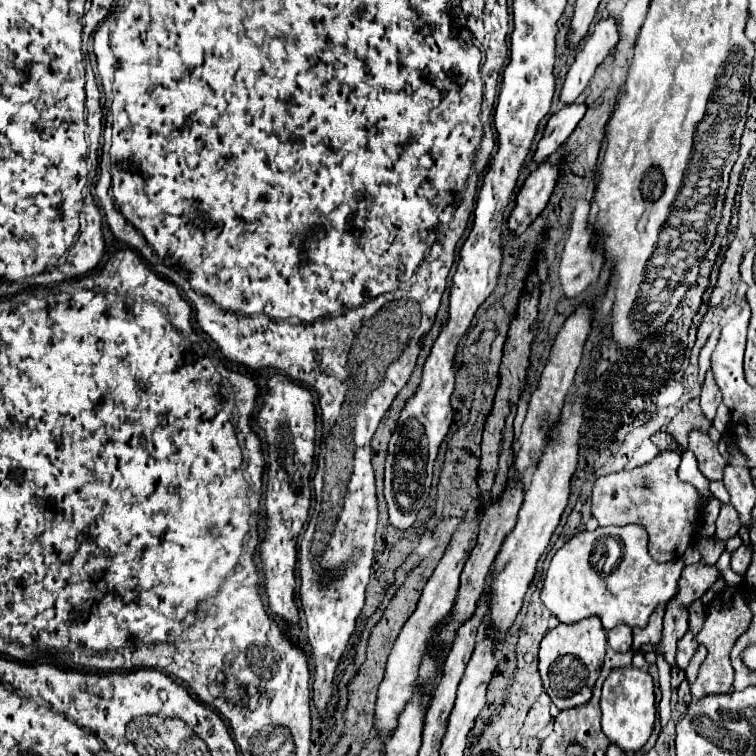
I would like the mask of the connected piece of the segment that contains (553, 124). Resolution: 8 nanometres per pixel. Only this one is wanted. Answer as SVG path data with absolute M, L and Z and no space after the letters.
M571 104L567 108L561 108L559 112L555 112L549 118L549 122L545 126L545 132L543 132L543 136L537 144L535 156L533 156L535 164L543 164L543 160L547 162L547 158L561 148L561 144L571 136L571 132L575 130L579 120L583 118L585 110L587 110L585 104L579 104L579 106Z

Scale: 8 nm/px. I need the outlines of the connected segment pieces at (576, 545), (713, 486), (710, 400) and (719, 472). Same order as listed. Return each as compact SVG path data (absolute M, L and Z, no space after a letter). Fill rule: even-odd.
M639 524L598 527L595 532L583 530L575 534L569 542L565 542L553 556L545 574L541 600L565 624L579 622L589 616L599 616L607 630L615 628L617 624L643 626L647 624L651 612L659 604L671 600L671 596L675 594L683 566L683 558L675 560L673 566L651 560L647 552L647 530ZM611 536L618 536L623 540L623 566L603 576L591 568L589 556L597 540Z
M712 481L710 483L710 490L713 492L713 496L719 499L723 504L730 502L730 496L722 481Z
M707 370L705 380L701 384L701 410L707 418L715 418L715 410L721 404L721 392L719 388L715 388L715 378L713 372Z
M701 430L689 432L689 450L695 454L699 462L699 470L709 480L721 480L723 478L723 466L727 464L725 458L719 454L717 446L711 442L711 438Z

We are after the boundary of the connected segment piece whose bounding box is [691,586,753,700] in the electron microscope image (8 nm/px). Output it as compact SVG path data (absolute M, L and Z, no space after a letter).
M733 586L733 594L727 602L717 602L711 604L707 608L707 618L703 628L697 634L697 642L703 644L707 648L707 658L703 660L701 668L699 668L699 676L695 680L695 684L691 684L691 694L693 700L701 700L709 694L725 694L731 690L733 686L733 678L735 678L735 670L731 666L731 648L735 646L737 638L747 630L749 622L751 622L751 608L749 608L749 600L745 596L745 586Z

